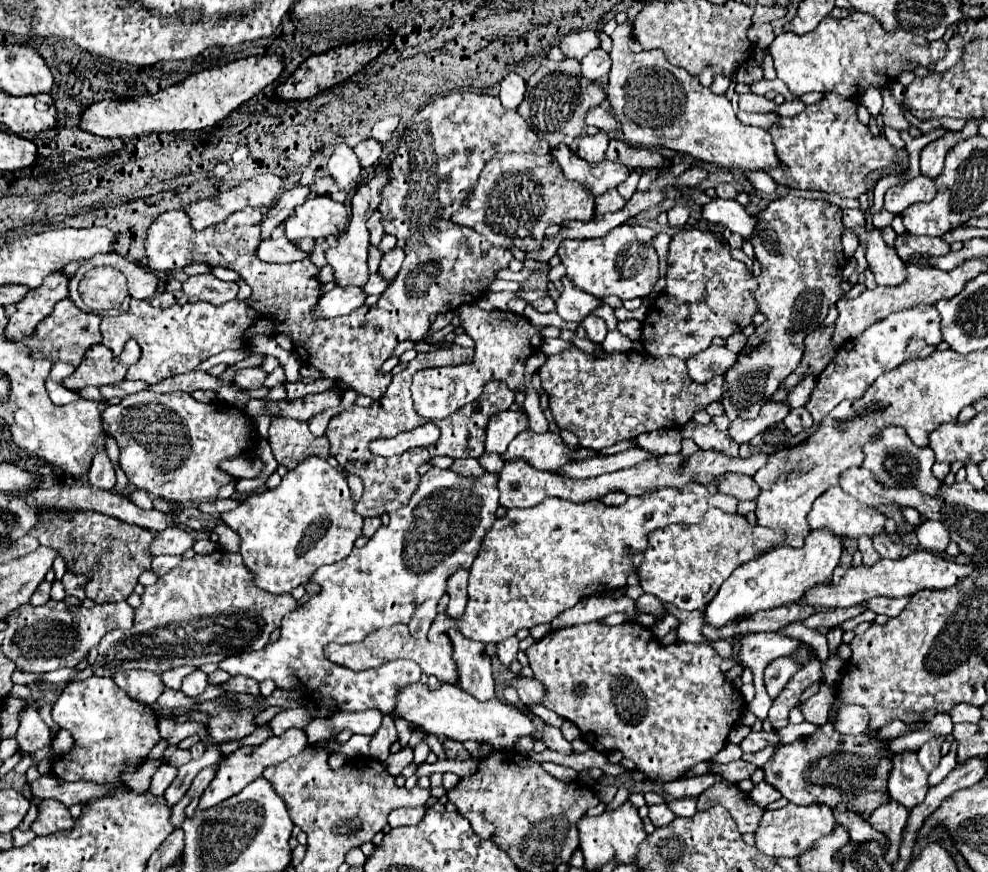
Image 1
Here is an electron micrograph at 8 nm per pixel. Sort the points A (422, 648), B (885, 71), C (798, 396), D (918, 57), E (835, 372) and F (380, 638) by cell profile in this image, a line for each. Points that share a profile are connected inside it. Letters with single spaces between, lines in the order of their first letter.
A F
B D
C
E

